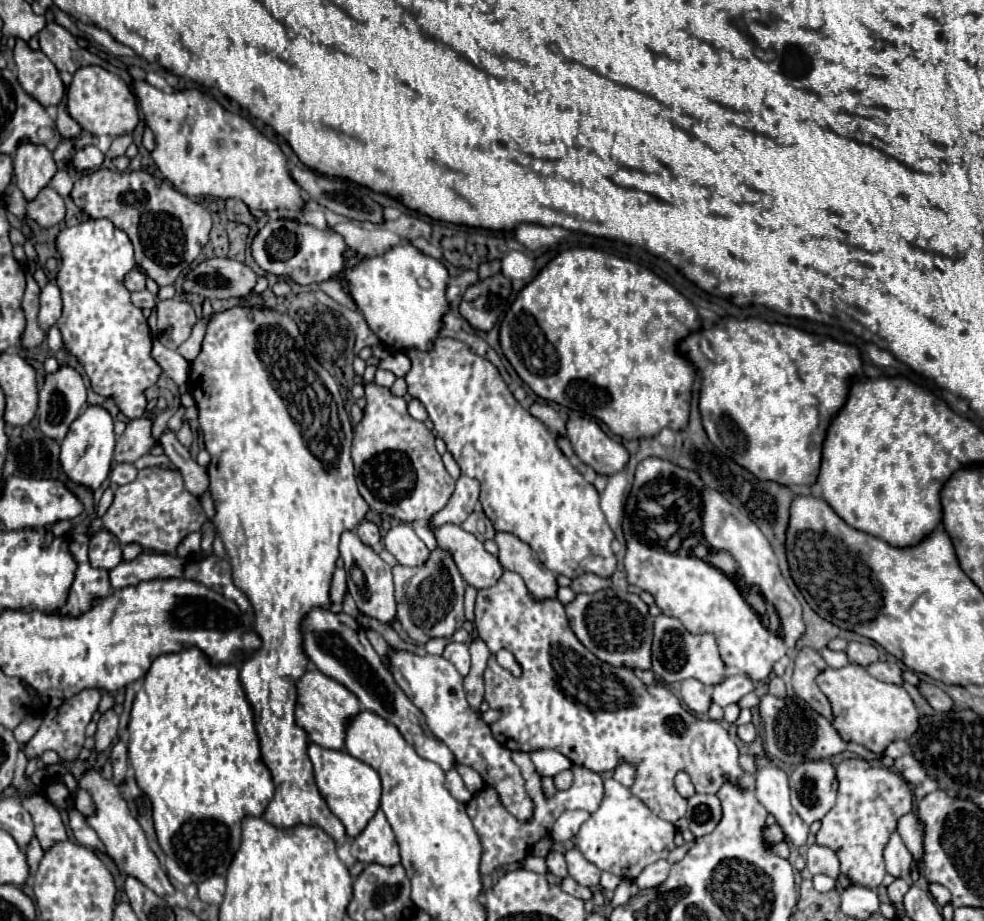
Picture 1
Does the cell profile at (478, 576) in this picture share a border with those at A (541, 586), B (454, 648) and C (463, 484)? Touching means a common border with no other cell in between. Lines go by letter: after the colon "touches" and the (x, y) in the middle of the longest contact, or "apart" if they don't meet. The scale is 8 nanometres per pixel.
A: touches (499, 562)
B: apart
C: touches (446, 523)

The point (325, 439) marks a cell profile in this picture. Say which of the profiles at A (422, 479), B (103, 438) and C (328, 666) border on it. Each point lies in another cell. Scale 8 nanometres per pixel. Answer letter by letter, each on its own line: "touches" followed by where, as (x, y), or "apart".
A: touches (354, 473)
B: apart
C: touches (302, 632)

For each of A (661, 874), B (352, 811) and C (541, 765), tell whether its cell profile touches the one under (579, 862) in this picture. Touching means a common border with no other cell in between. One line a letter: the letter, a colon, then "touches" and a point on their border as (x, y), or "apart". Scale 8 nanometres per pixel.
A: apart
B: apart
C: apart

